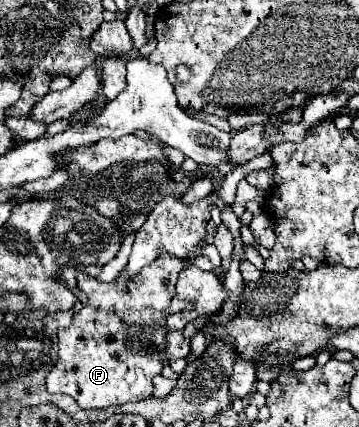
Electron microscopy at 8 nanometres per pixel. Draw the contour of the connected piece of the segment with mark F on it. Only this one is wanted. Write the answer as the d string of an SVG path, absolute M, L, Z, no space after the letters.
M161 253L151 265L141 269L133 279L129 279L123 271L115 281L103 283L83 271L77 271L77 285L87 295L87 305L73 315L73 323L67 329L59 331L59 359L51 373L47 375L47 391L49 393L65 393L71 395L81 409L107 409L115 405L125 405L129 401L147 399L153 395L153 377L169 365L169 357L165 355L167 347L167 315L171 311L191 309L189 301L183 301L175 295L177 275L187 269L187 261L179 257L171 257L171 253Z

